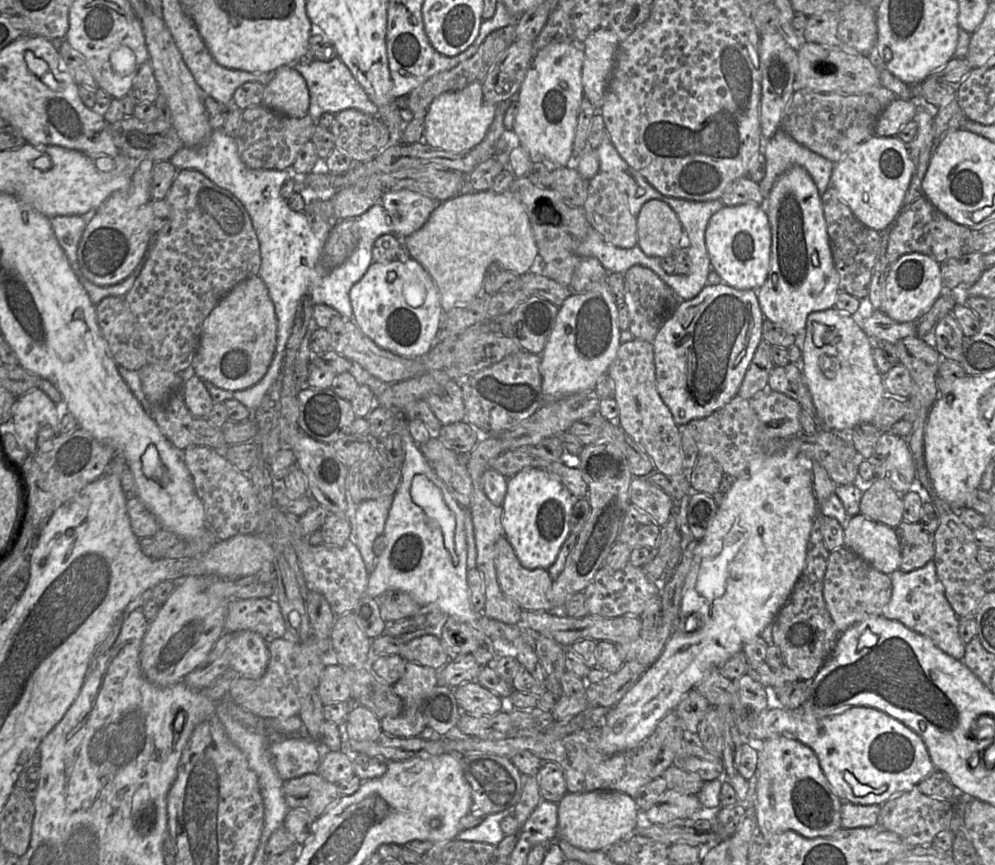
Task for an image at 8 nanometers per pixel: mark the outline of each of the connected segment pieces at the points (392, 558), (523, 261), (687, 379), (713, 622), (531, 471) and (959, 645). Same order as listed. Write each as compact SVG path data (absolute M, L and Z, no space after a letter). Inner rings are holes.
M404 416L400 418L399 427L396 430L399 432L402 440L402 445L404 449L404 462L402 465L402 478L401 482L395 491L393 495L393 501L391 508L389 510L389 514L385 523L384 527L384 537L385 537L385 543L386 547L383 551L383 553L378 556L377 562L374 566L374 569L369 573L368 577L368 584L365 595L372 596L372 597L378 597L380 594L382 594L387 589L395 588L403 590L407 593L409 593L420 605L434 603L437 604L440 609L444 612L446 616L452 616L457 618L458 620L465 622L477 630L480 630L483 632L486 636L489 638L501 638L503 640L507 640L511 642L514 647L517 649L517 647L522 647L524 644L531 644L534 647L534 632L533 630L529 630L526 627L524 627L521 624L518 625L511 625L506 624L503 622L500 622L498 620L494 620L491 618L488 618L486 615L482 612L476 612L471 604L470 599L470 590L468 585L468 568L467 568L467 541L466 541L466 532L465 532L465 519L467 512L459 503L458 501L453 497L449 489L447 488L446 484L443 482L443 480L436 474L432 464L427 461L425 456L422 454L419 445L414 441L413 437L411 436L408 426L407 426L407 420Z
M472 190L447 199L439 204L421 228L406 237L402 244L407 247L411 258L421 264L432 277L440 294L444 313L482 295L484 276L492 263L500 263L503 269L519 276L528 272L541 273L541 264L545 263L538 254L525 208L511 191L494 193L490 190Z
M723 282L706 285L696 297L679 300L676 308L669 312L652 344L657 391L678 426L711 415L737 395L762 340L763 321L756 290L740 290Z
M785 447L783 450L775 452L768 456L762 463L761 467L749 477L740 477L732 480L729 490L726 492L721 504L705 533L703 538L698 540L695 547L690 570L685 579L680 604L679 615L676 619L676 627L665 644L665 647L659 658L647 668L645 673L636 682L636 684L623 696L603 719L601 728L600 750L606 755L612 756L618 753L629 751L640 746L654 732L658 723L669 713L675 711L681 699L699 684L706 676L709 670L720 667L724 662L734 654L743 651L746 643L759 637L764 628L773 623L780 609L788 601L792 589L802 573L804 568L807 545L809 542L810 532L816 516L819 515L819 506L814 494L812 472L804 459L794 451L793 447ZM696 614L700 617L701 627L693 633L685 632L685 624L689 615Z
M527 468L508 479L507 493L502 504L503 532L520 563L527 569L549 569L571 533L571 516L575 498L556 475L549 475L539 468Z
M933 559L917 570L904 572L897 569L889 576L892 595L883 609L882 616L899 621L909 629L928 636L944 653L957 660L963 660L966 644L959 636L959 617L945 596L945 589L937 576Z

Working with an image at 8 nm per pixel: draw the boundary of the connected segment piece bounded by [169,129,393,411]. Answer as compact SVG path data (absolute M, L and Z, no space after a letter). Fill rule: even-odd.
M223 129L214 130L207 142L201 146L183 147L175 153L169 161L177 170L191 169L201 172L218 187L232 193L246 208L255 229L261 255L261 265L258 276L263 280L269 291L277 319L277 342L272 361L263 378L255 385L244 390L228 391L216 387L208 381L203 381L214 403L223 403L228 399L236 399L250 411L254 411L261 404L262 399L278 378L279 373L282 372L282 362L284 360L286 343L294 324L296 307L300 298L304 295L310 295L314 304L326 304L331 306L336 309L344 319L353 320L353 310L349 298L350 289L364 276L369 266L372 264L372 248L375 240L381 235L393 233L391 219L380 202L371 206L360 216L351 218L355 219L358 226L359 240L356 248L341 265L334 269L325 269L320 263L320 257L326 240L320 240L314 234L305 212L293 211L288 206L287 199L284 199L280 195L283 183L292 174L289 170L248 168L239 156L235 139L226 134Z

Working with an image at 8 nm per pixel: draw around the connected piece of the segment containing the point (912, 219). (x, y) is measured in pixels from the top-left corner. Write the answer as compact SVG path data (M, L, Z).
M920 196L907 207L902 208L888 232L886 258L892 266L901 256L910 253L921 253L941 263L947 259L960 260L970 253L970 228L959 225L940 211L929 200Z

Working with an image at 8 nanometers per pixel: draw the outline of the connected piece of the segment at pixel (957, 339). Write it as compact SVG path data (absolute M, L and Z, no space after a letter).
M951 314L944 316L934 328L935 349L941 358L960 363L963 333L955 318Z

